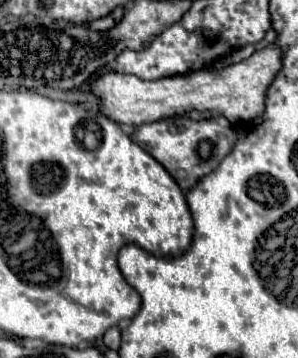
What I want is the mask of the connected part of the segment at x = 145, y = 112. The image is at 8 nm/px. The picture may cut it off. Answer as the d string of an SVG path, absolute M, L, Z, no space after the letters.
M269 46L261 52L255 52L251 58L231 64L223 70L201 70L187 76L171 76L157 80L143 80L133 74L105 72L91 80L89 92L99 98L99 104L89 108L93 114L103 114L117 124L141 126L147 122L181 116L191 110L209 110L225 116L233 124L251 122L255 116L263 114L263 96L267 84L275 78L275 72L281 68L279 48Z

